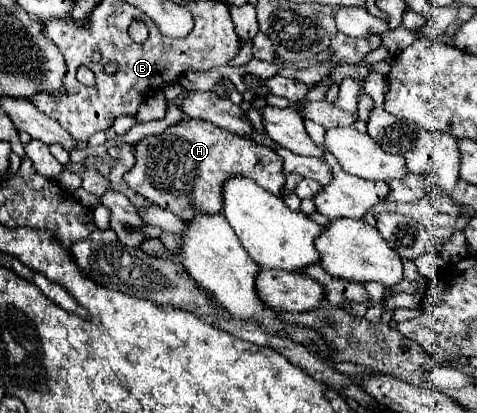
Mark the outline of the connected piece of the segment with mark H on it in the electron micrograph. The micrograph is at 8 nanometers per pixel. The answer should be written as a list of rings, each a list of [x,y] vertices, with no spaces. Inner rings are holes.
[[[181,121],[163,135],[145,137],[135,145],[135,165],[125,173],[125,183],[149,203],[169,209],[183,221],[195,215],[215,215],[223,209],[223,185],[231,177],[249,177],[273,195],[281,195],[285,185],[281,157],[265,145],[241,135],[233,135],[207,121]]]

